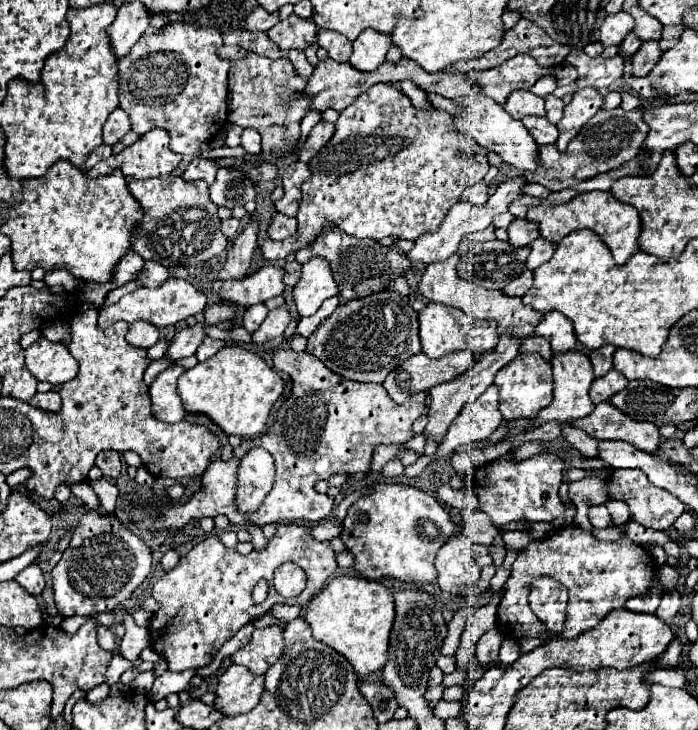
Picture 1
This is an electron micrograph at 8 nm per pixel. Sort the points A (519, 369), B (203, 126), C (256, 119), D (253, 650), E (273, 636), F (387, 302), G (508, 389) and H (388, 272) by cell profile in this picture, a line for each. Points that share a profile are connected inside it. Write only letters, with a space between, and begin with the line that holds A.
A G
B
C
D E
F
H

